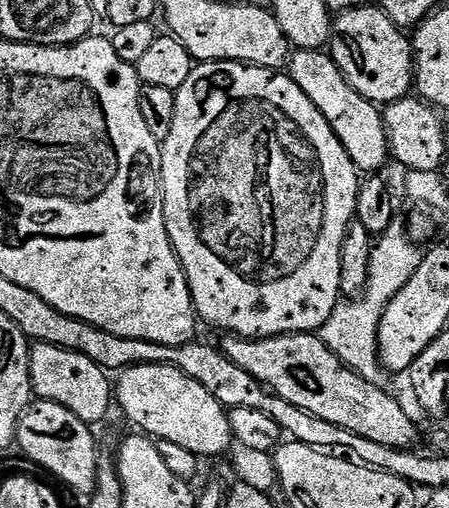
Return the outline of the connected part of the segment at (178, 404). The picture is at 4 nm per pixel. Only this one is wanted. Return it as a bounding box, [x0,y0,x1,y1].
[113,364,232,460]

